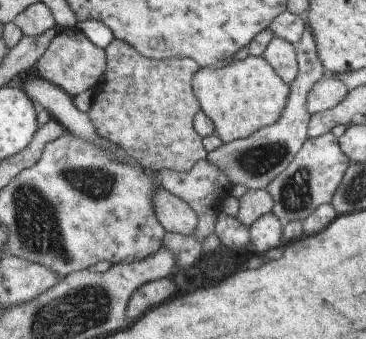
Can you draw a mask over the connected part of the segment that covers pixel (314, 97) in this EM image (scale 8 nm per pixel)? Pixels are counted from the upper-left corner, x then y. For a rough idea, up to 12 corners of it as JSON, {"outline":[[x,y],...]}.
{"outline":[[328,74],[306,97],[309,115],[335,107],[348,92]]}

